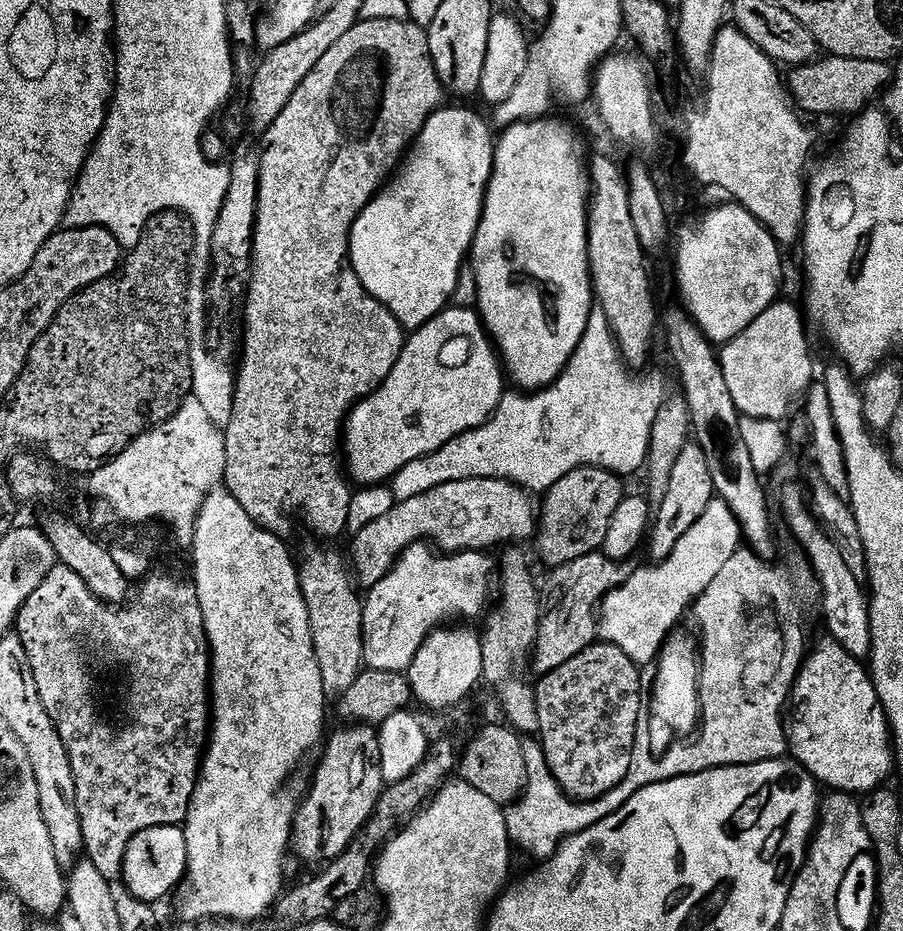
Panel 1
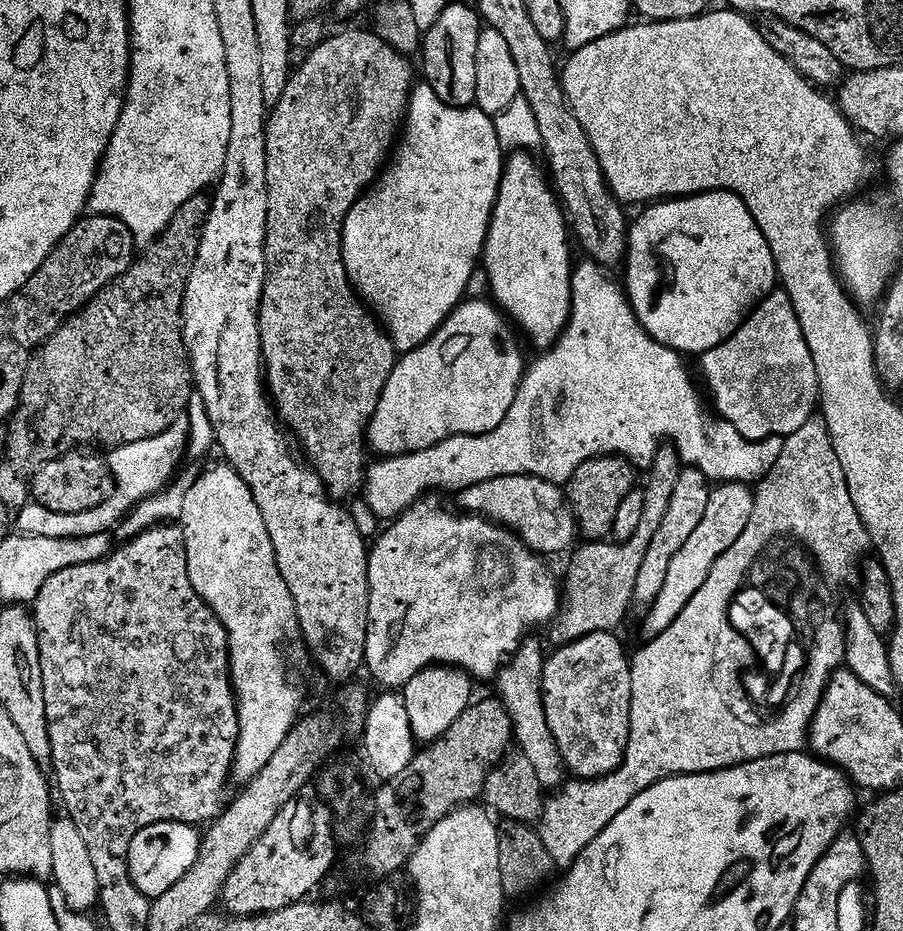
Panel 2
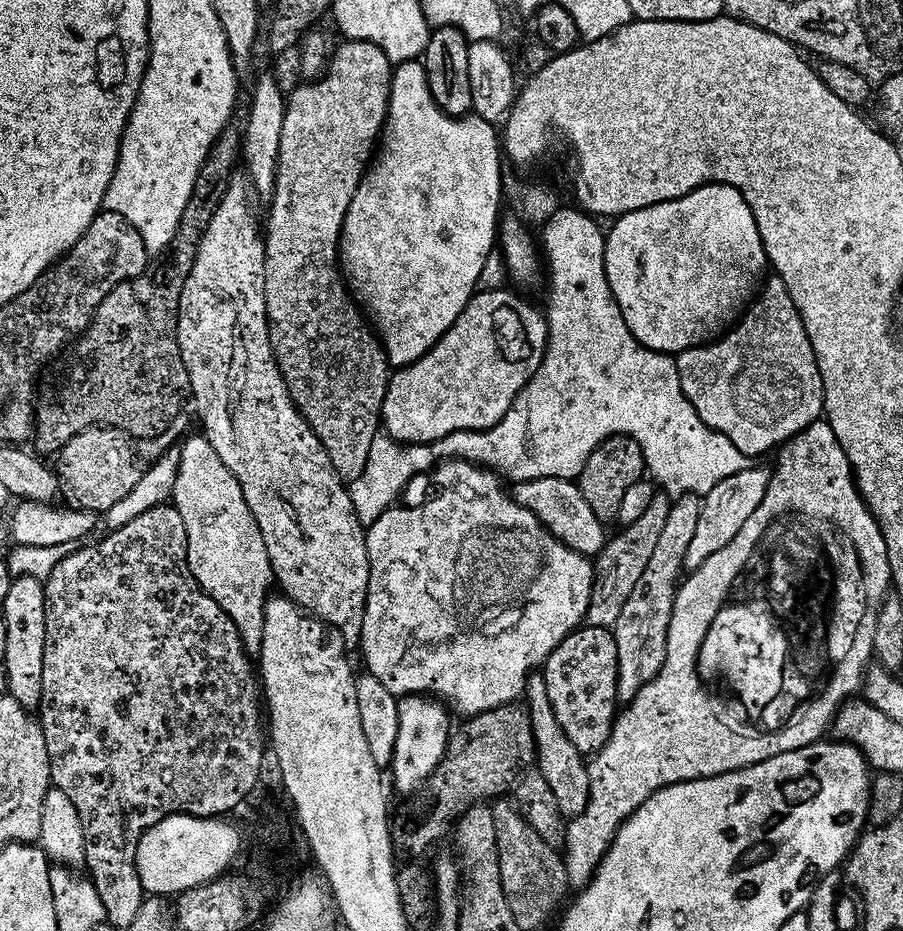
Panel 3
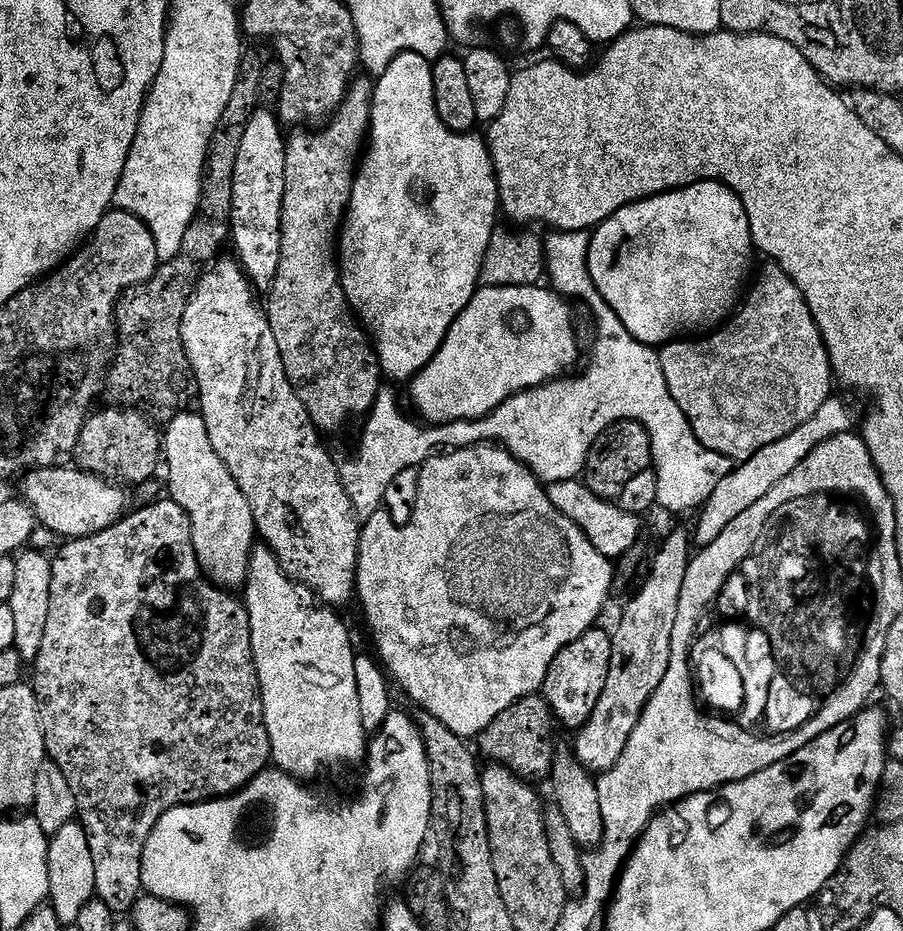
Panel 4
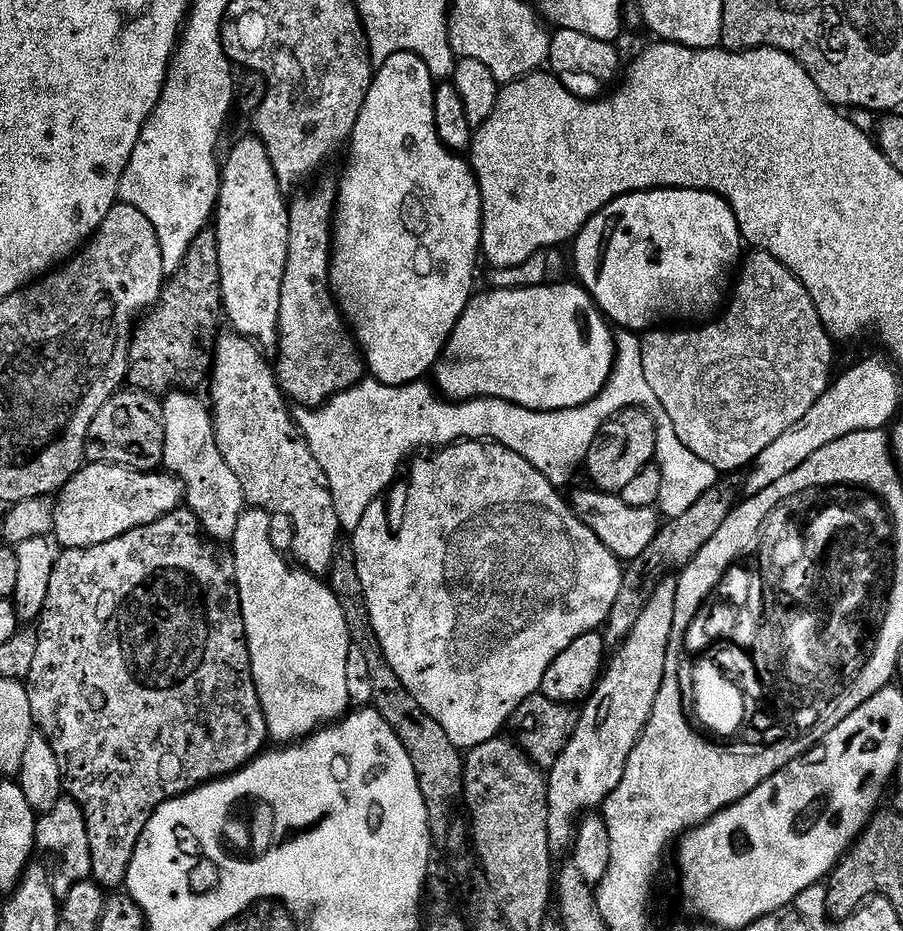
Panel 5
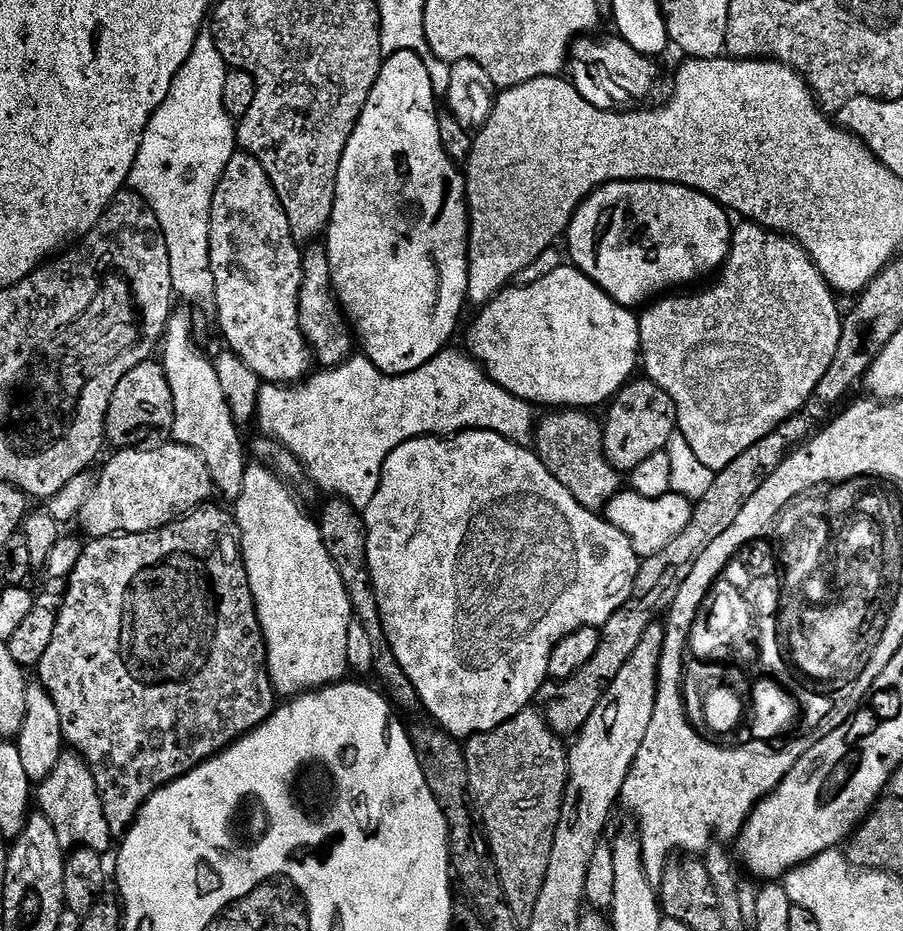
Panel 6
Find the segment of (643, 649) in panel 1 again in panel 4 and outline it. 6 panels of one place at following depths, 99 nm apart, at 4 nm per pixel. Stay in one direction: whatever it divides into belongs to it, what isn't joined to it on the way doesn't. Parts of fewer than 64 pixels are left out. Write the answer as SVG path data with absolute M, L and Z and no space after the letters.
M829 398L822 406L818 406L818 414L814 414L810 422L802 422L802 426L786 434L786 438L778 438L778 442L770 442L770 446L762 446L758 454L737 463L732 472L726 478L722 478L722 482L718 482L714 494L710 494L703 508L699 509L700 521L696 524L696 536L694 532L697 545L703 546L714 542L718 534L722 534L722 530L726 530L726 526L730 526L734 518L738 518L738 514L750 510L754 502L766 498L766 494L770 494L770 490L778 482L782 482L782 478L786 478L786 474L790 474L794 466L801 464L820 443L832 436L847 433L853 427L851 410L842 401L836 399Z

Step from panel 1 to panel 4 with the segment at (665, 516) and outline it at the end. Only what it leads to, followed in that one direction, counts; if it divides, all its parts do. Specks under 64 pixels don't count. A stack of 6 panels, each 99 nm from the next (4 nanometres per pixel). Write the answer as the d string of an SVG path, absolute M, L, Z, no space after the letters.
M672 532L660 544L652 565L648 568L648 577L644 585L636 592L636 597L624 608L620 616L620 625L611 633L612 653L610 654L610 674L606 674L606 687L602 690L602 698L598 698L598 706L594 706L594 714L575 733L576 746L574 753L580 763L592 774L608 772L622 758L622 750L626 742L630 742L630 734L634 734L634 726L638 726L638 718L642 718L644 707L650 702L654 690L666 678L670 666L670 652L674 638L674 622L678 618L678 598L682 594L682 582L686 582L688 562L694 555L694 544L684 532Z

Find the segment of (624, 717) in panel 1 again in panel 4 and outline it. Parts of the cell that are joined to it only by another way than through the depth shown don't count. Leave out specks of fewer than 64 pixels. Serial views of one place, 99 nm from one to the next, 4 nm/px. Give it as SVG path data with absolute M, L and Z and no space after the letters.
M593 626L582 638L572 640L554 658L550 670L544 679L542 695L552 708L552 714L561 725L564 724L571 730L579 730L594 714L594 706L598 706L598 698L602 698L602 690L606 687L606 674L610 674L610 654L612 653L612 637L606 631L603 632L600 626Z

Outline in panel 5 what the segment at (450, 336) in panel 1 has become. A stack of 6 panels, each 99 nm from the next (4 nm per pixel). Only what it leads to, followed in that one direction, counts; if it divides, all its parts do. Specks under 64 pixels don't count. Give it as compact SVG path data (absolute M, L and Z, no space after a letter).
M545 282L535 286L513 286L510 288L496 288L492 292L484 292L473 295L468 301L466 310L462 318L456 323L456 329L452 331L452 337L448 340L448 345L444 347L443 359L439 361L435 369L435 383L447 397L453 401L463 402L473 398L499 398L501 400L511 400L513 404L519 404L522 408L535 408L541 412L557 412L567 408L577 408L586 402L590 402L595 396L608 385L608 380L612 377L612 369L616 367L616 336L608 329L609 321L596 306L593 296L588 289L579 283L574 284L552 284Z

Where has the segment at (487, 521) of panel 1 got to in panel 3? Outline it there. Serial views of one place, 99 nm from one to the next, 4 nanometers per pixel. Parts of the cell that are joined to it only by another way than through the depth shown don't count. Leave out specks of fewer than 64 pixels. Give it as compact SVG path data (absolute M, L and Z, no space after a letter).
M562 478L525 480L515 485L514 499L518 506L537 516L548 533L578 554L595 558L608 545L610 532L604 529L607 528L605 521L600 520L594 510L590 510L590 502L586 502L579 483Z

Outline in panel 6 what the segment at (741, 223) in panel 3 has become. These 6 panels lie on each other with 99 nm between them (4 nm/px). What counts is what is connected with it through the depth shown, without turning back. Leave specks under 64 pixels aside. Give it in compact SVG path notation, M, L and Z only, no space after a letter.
M659 180L603 184L580 204L574 214L566 233L568 252L572 255L571 263L586 273L611 300L624 308L636 310L660 294L655 292L672 288L675 284L688 284L707 272L715 273L723 265L732 248L734 231L733 221L728 221L727 215L729 213L720 201L681 184L661 184Z

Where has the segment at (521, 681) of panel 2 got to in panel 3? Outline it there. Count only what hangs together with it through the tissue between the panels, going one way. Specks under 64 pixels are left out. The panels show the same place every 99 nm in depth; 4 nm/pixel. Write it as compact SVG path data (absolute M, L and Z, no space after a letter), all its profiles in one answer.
M535 672L529 676L524 696L526 701L528 700L526 708L532 718L532 730L535 732L536 770L542 774L550 787L560 816L566 820L576 819L585 812L589 804L589 772L583 753L577 750L566 738L565 731L558 726L553 707L550 706L543 673Z

